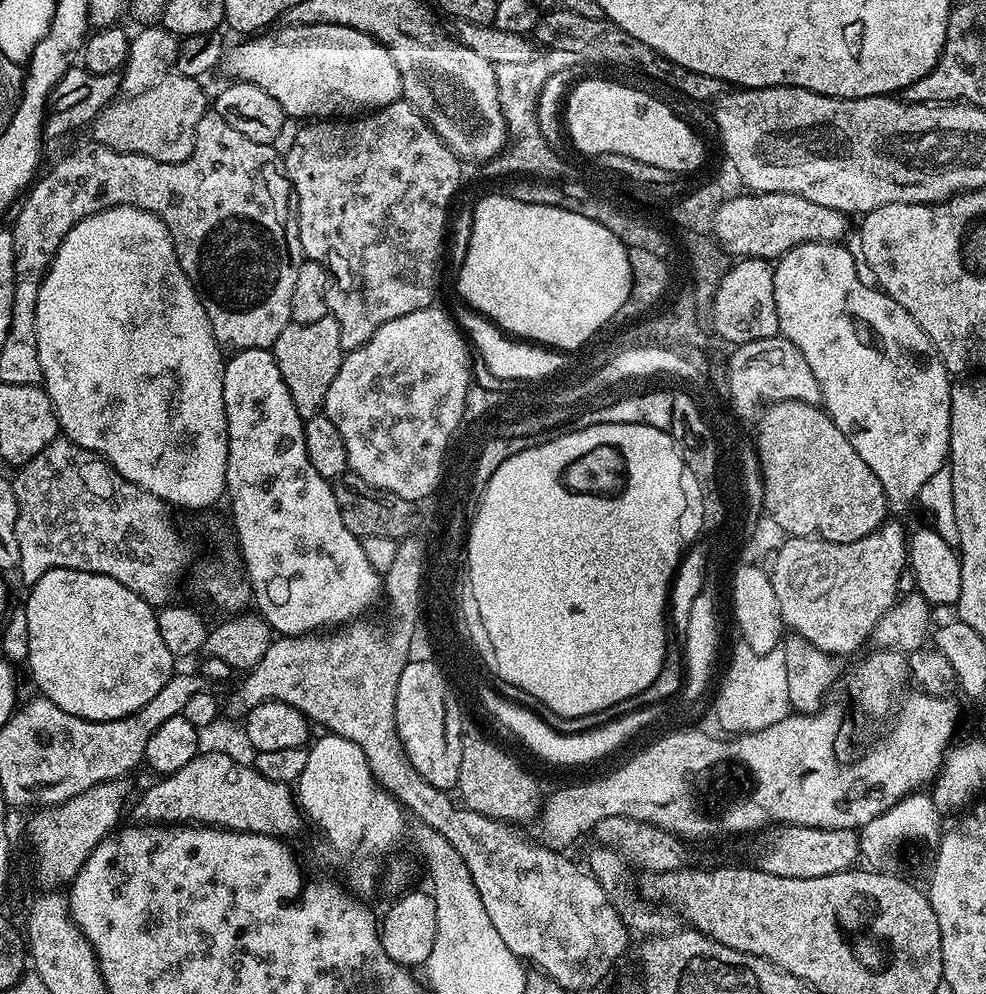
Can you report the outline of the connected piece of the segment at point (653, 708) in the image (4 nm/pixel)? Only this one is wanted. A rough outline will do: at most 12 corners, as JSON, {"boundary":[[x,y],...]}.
{"boundary":[[500,694],[488,708],[556,768],[618,749],[666,710],[651,704],[562,735]]}

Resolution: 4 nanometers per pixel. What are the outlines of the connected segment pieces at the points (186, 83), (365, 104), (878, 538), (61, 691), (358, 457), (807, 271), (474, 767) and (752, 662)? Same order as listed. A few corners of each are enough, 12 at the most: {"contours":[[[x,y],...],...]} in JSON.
{"contours":[[[168,74],[108,105],[91,139],[186,162],[209,111],[199,79]],[[341,24],[277,27],[223,71],[285,117],[348,118],[401,99],[383,44]],[[891,520],[858,542],[787,537],[769,573],[783,625],[854,653],[898,598]],[[109,576],[31,585],[39,695],[120,719],[173,675],[153,605]],[[433,306],[347,353],[323,415],[373,484],[382,444],[453,440],[469,341]],[[840,242],[774,264],[779,335],[882,482],[949,459],[950,373]],[[471,743],[456,788],[463,807],[495,820],[537,819],[529,769]],[[737,641],[716,698],[730,734],[791,713],[786,658]]]}

